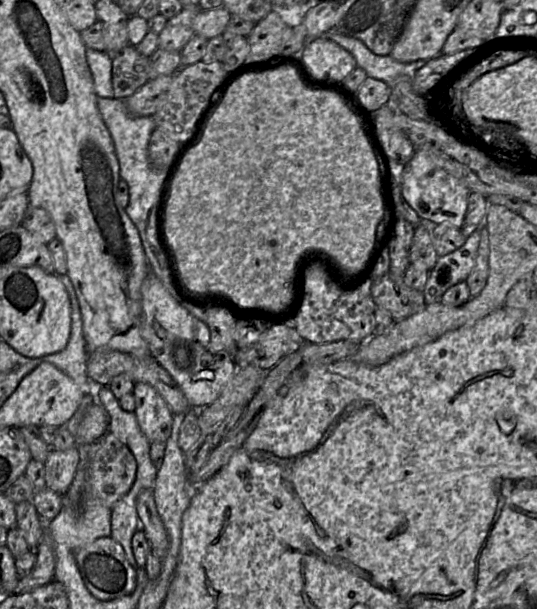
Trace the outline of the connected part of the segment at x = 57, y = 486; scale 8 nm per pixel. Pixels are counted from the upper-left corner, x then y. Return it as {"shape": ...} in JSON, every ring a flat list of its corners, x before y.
{"shape":[[77,447,63,451,53,448,44,462,46,488,63,496,73,483,78,464]]}

